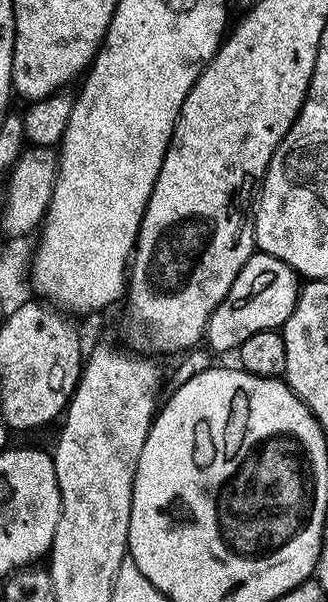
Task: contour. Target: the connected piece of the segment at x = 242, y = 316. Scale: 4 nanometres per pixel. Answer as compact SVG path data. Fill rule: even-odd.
M261 251L253 255L241 266L237 278L233 278L233 286L229 286L229 294L213 310L207 323L205 344L215 352L234 353L245 338L253 334L261 334L261 330L279 330L293 314L293 306L297 306L300 277L281 258L273 258Z

